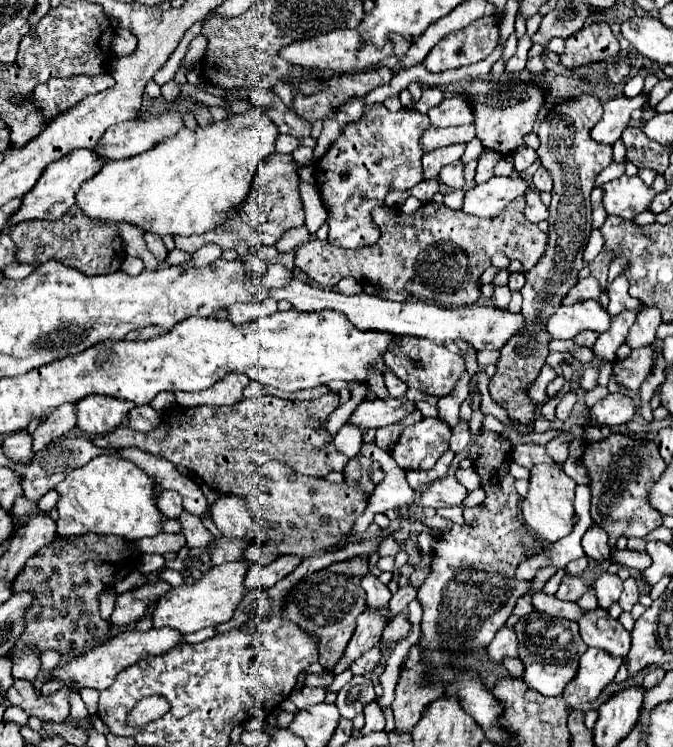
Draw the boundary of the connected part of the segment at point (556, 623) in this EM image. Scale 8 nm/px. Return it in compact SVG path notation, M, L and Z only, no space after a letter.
M532 612L528 616L522 616L516 626L518 634L518 648L520 648L520 660L524 662L524 682L528 688L544 694L544 696L560 696L566 688L566 684L576 676L578 660L588 650L588 646L582 642L578 624L564 618L550 618L542 612Z

